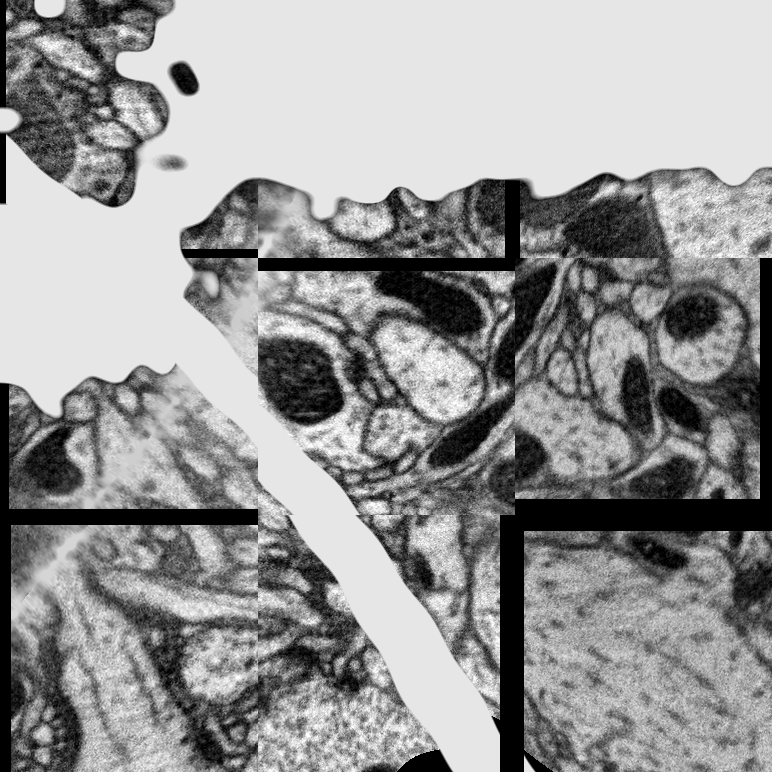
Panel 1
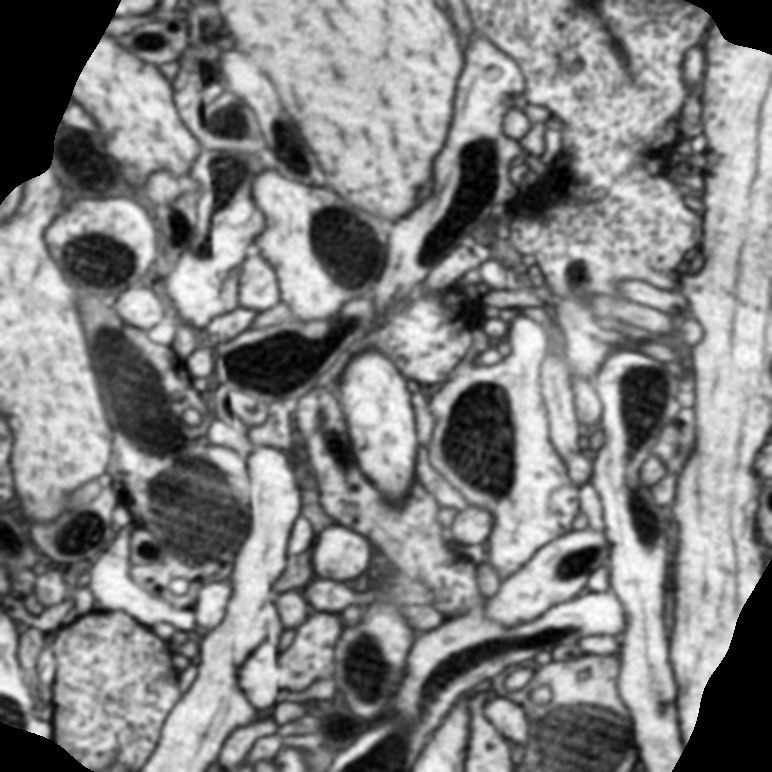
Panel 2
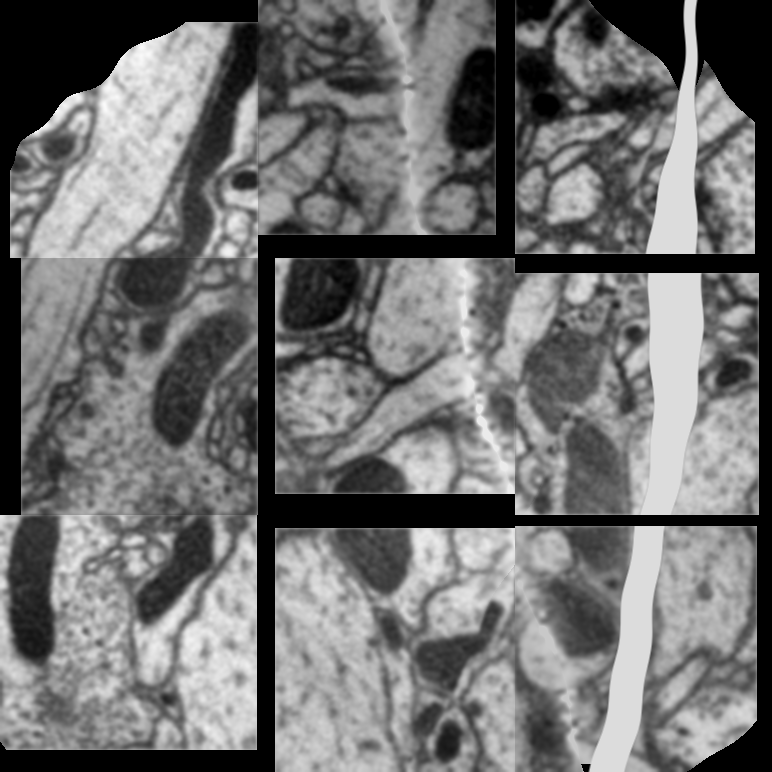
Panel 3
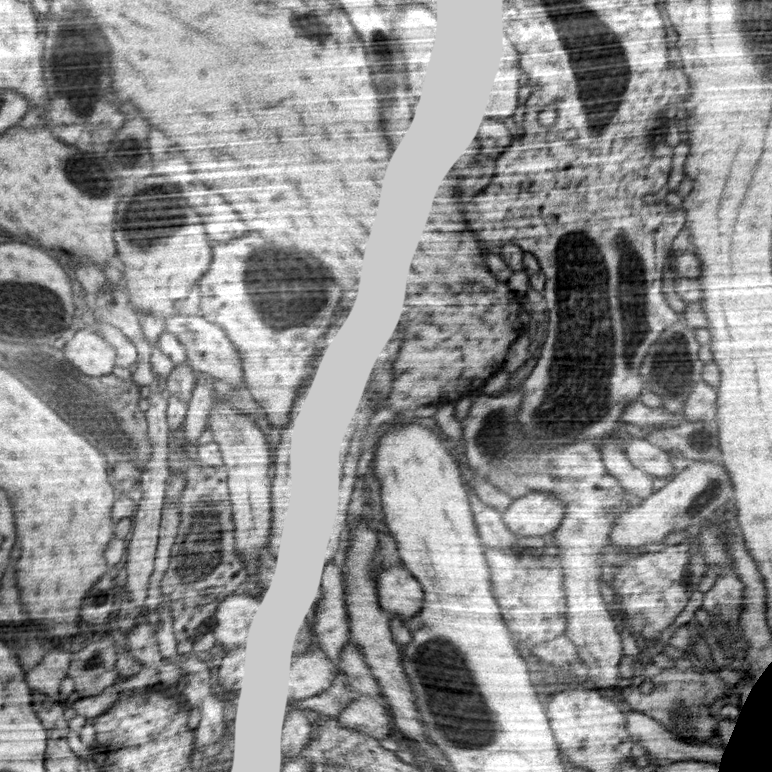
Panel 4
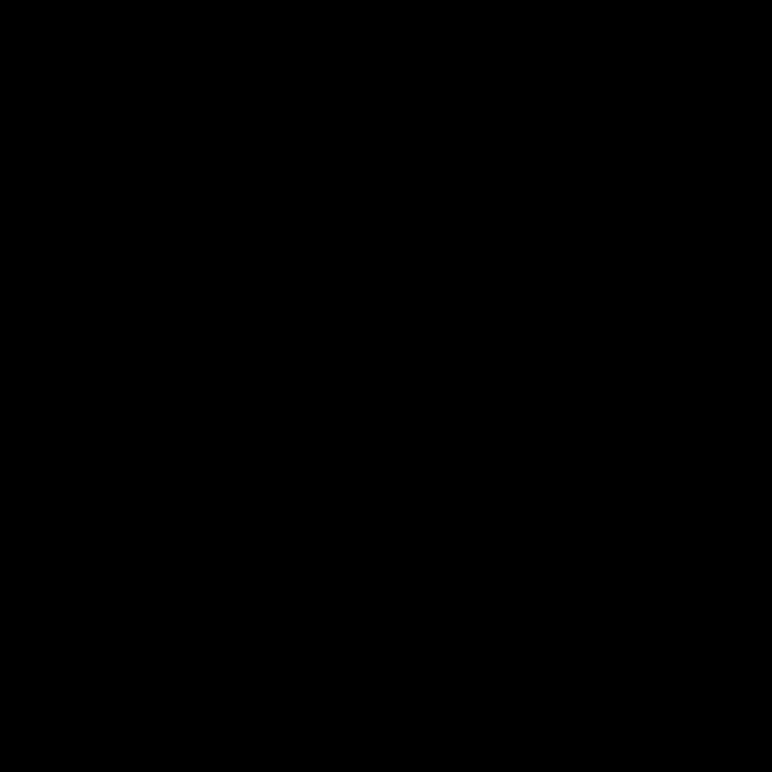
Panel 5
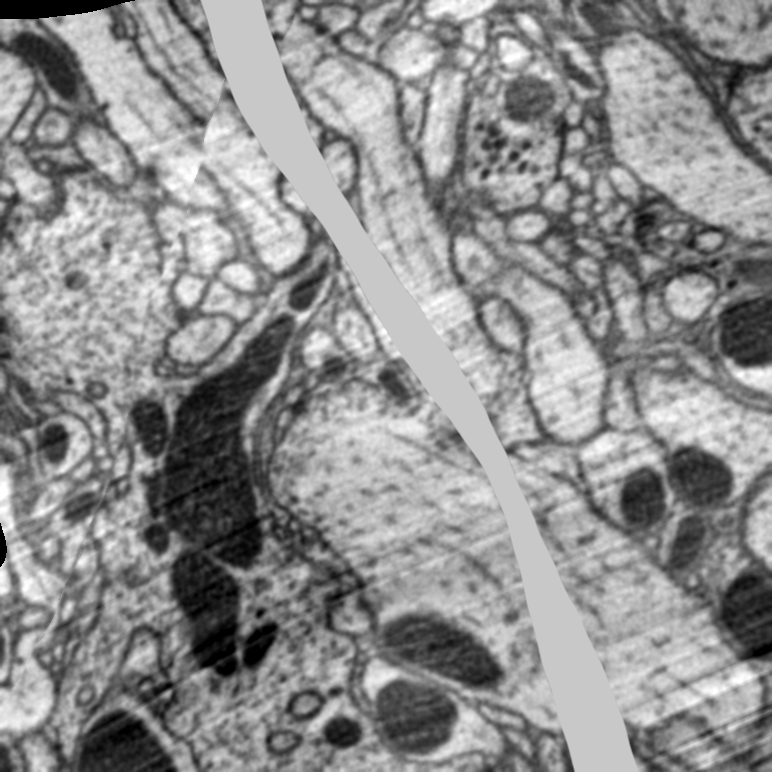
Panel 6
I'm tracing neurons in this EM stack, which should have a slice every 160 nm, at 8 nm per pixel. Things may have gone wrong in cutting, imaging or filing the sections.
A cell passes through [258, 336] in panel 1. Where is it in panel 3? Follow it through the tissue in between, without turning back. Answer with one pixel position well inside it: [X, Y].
[314, 268]

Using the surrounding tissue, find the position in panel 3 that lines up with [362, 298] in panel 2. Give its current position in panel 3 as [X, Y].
[371, 458]

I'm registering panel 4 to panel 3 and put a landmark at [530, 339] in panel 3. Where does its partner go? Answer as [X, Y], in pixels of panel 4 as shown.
[243, 536]

